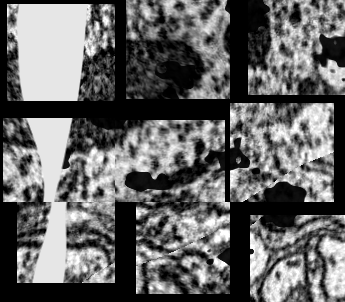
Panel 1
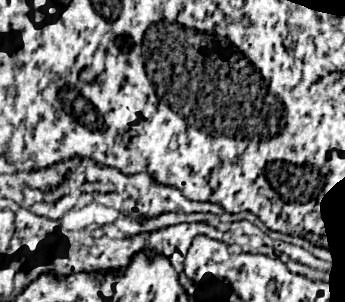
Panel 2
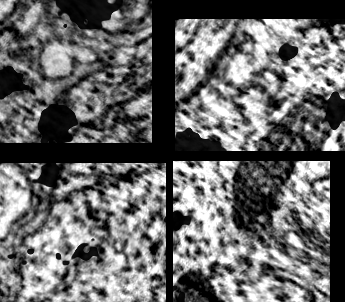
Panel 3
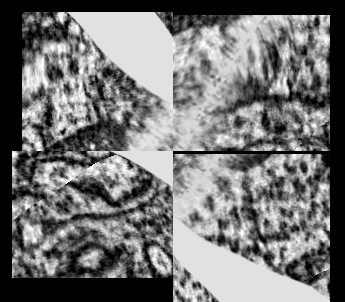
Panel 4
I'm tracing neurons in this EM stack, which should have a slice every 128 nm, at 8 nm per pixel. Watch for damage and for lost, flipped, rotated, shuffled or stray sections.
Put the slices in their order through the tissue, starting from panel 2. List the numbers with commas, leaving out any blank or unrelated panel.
2, 1, 3, 4

